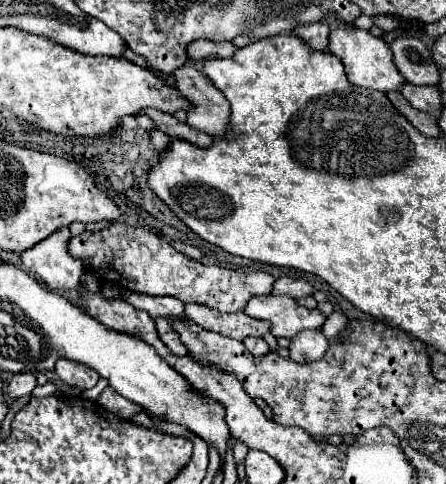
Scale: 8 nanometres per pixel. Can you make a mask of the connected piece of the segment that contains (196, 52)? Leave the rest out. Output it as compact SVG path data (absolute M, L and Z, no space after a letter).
M197 39L189 43L187 47L187 57L197 61L197 59L207 59L207 57L231 57L237 51L237 47L229 41L223 43L213 43L207 39Z

